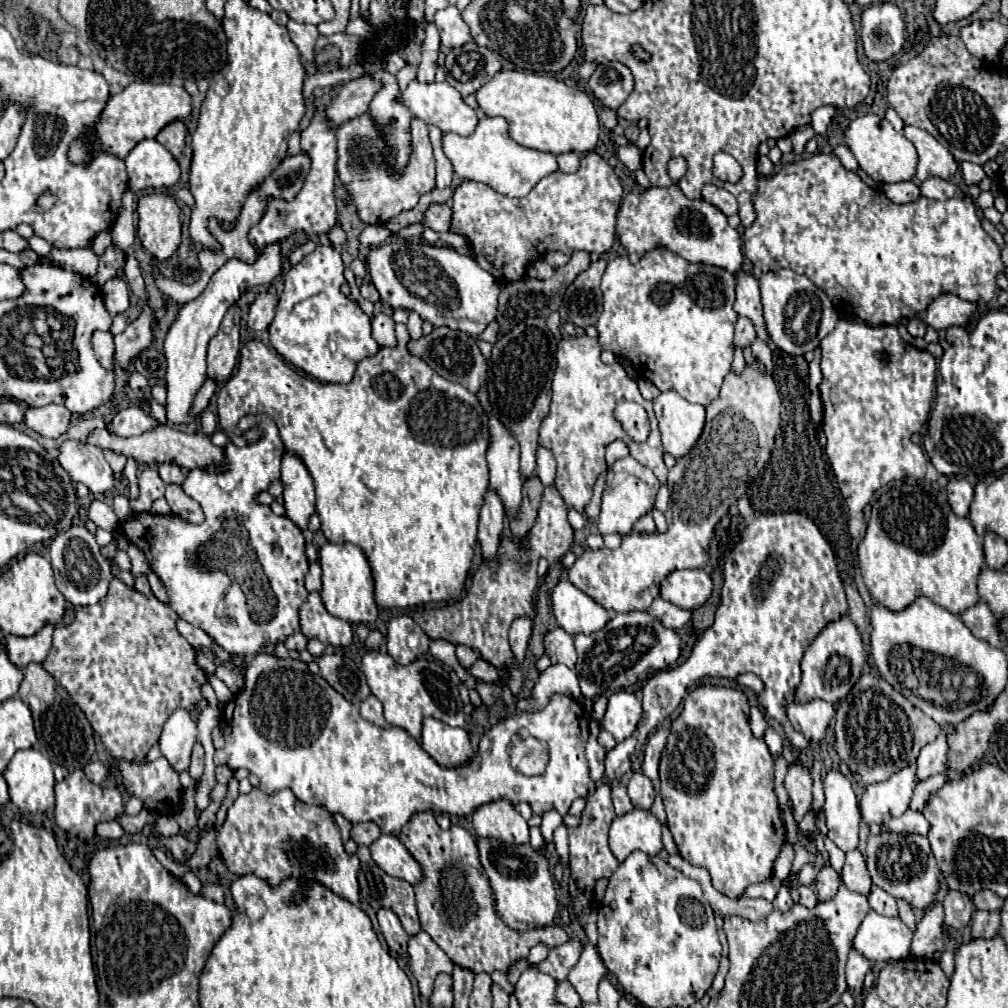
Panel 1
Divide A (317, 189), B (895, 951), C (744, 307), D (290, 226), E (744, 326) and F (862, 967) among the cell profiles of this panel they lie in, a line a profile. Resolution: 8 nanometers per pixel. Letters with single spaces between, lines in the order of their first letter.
A D
B
C
E
F

